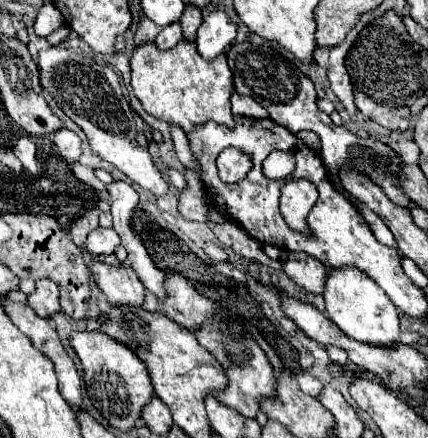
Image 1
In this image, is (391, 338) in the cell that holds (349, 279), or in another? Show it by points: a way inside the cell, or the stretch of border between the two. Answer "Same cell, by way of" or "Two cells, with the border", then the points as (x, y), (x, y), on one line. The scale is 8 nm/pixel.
Same cell, by way of (367, 304), (381, 335)

